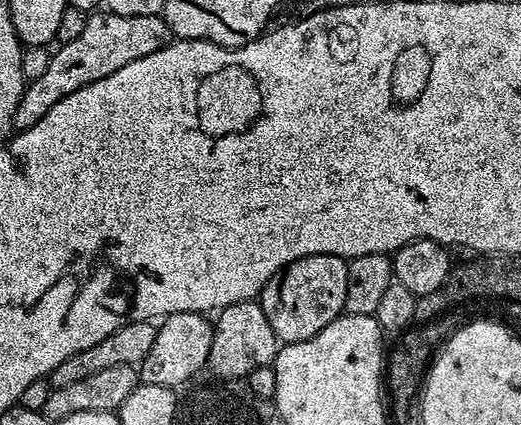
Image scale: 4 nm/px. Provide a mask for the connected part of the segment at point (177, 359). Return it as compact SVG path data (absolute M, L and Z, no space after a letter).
M195 312L168 314L160 319L151 352L147 352L139 367L140 381L178 388L184 382L191 381L201 369L204 371L209 364L213 339L213 322L207 319L205 314Z

